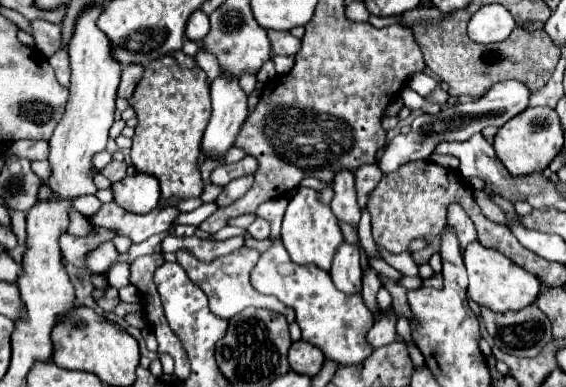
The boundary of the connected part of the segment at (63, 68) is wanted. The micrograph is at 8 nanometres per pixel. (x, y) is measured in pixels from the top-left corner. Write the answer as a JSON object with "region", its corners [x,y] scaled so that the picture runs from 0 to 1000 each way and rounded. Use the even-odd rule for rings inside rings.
{"region":[[[108,124],[108,129],[97,134],[94,145],[87,145],[83,155],[87,155],[87,165],[94,171],[101,207],[104,207],[111,222],[122,222],[122,191],[125,191],[125,181],[122,181],[122,145],[118,145],[118,129]]]}

